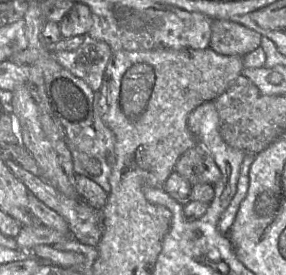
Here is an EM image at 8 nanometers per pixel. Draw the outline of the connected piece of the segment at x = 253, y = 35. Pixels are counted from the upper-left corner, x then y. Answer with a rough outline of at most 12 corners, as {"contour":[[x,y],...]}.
{"contour":[[216,19],[210,48],[245,56],[262,35],[239,23]]}

